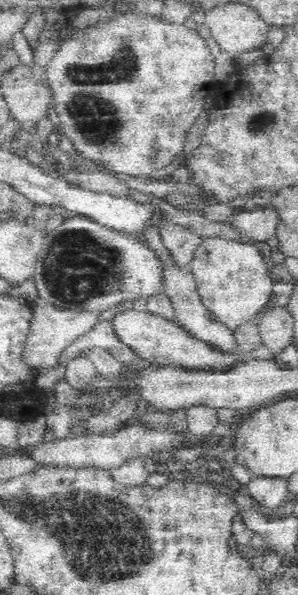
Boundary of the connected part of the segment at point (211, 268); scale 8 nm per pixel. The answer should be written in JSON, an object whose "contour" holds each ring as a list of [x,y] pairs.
{"contour":[[[203,239],[194,252],[189,270],[194,274],[198,293],[206,308],[232,331],[238,324],[256,321],[272,298],[268,261],[258,245],[232,239]]]}

